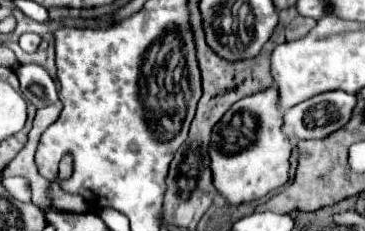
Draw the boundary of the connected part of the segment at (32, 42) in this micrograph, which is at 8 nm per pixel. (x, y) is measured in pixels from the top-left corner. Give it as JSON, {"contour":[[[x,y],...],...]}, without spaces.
{"contour":[[[23,34],[19,38],[19,46],[25,50],[25,52],[35,52],[37,46],[39,46],[41,38],[37,38],[37,34]]]}

